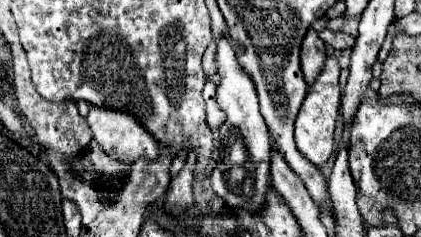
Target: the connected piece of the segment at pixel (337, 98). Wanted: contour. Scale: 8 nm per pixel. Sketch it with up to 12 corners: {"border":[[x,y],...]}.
{"border":[[339,64],[323,72],[295,120],[299,152],[323,166],[341,106]]}

